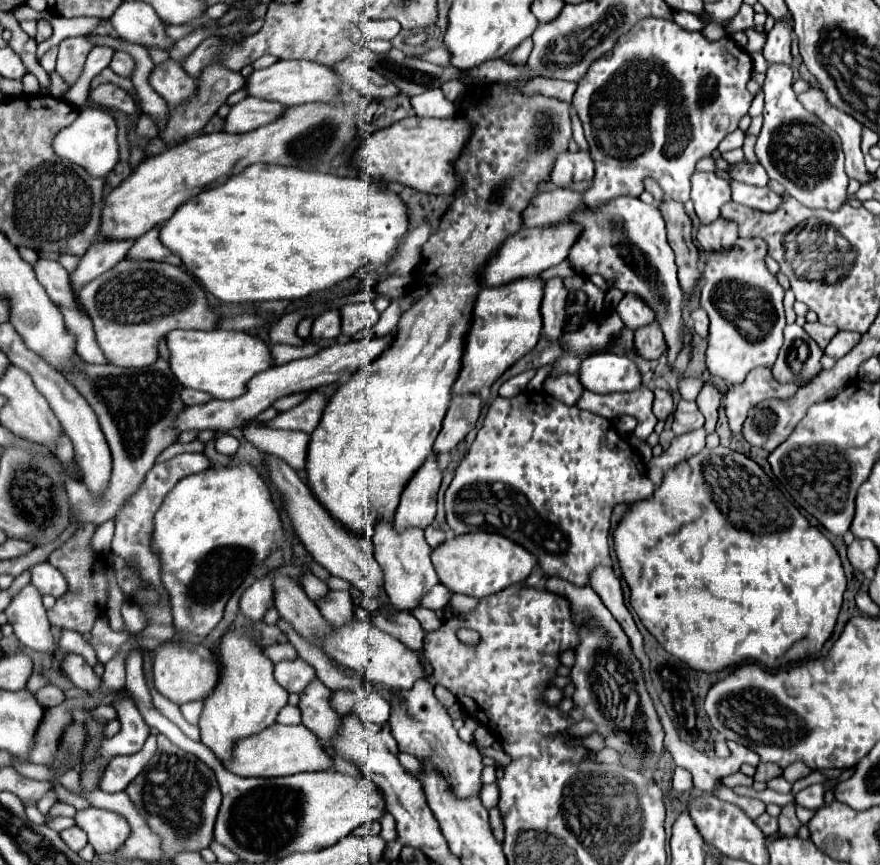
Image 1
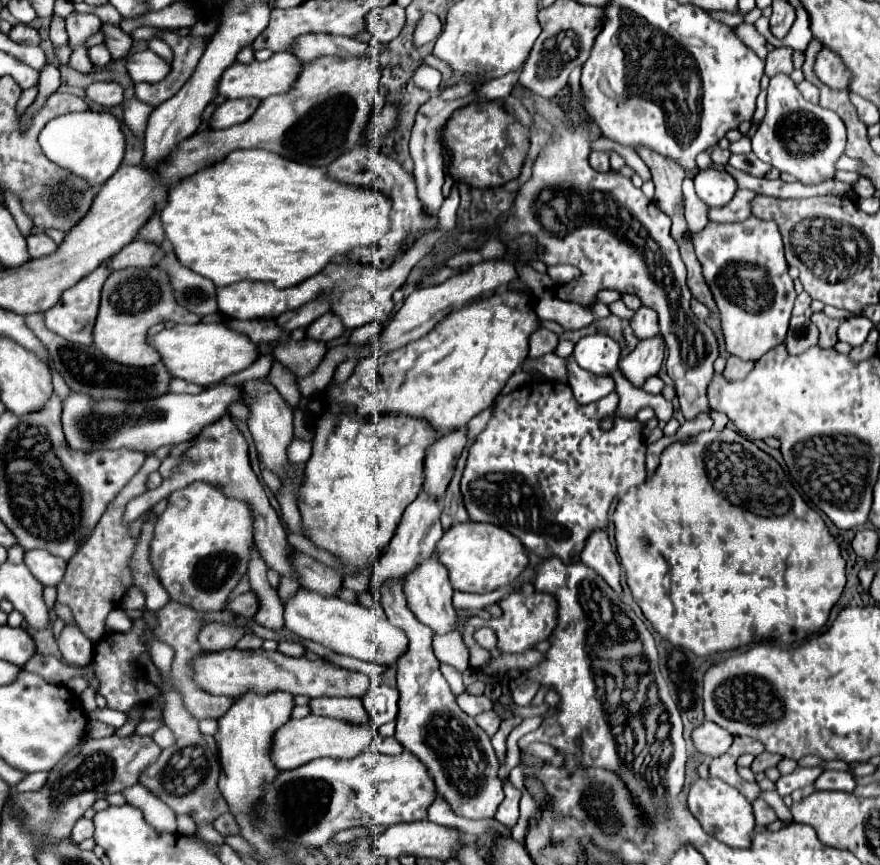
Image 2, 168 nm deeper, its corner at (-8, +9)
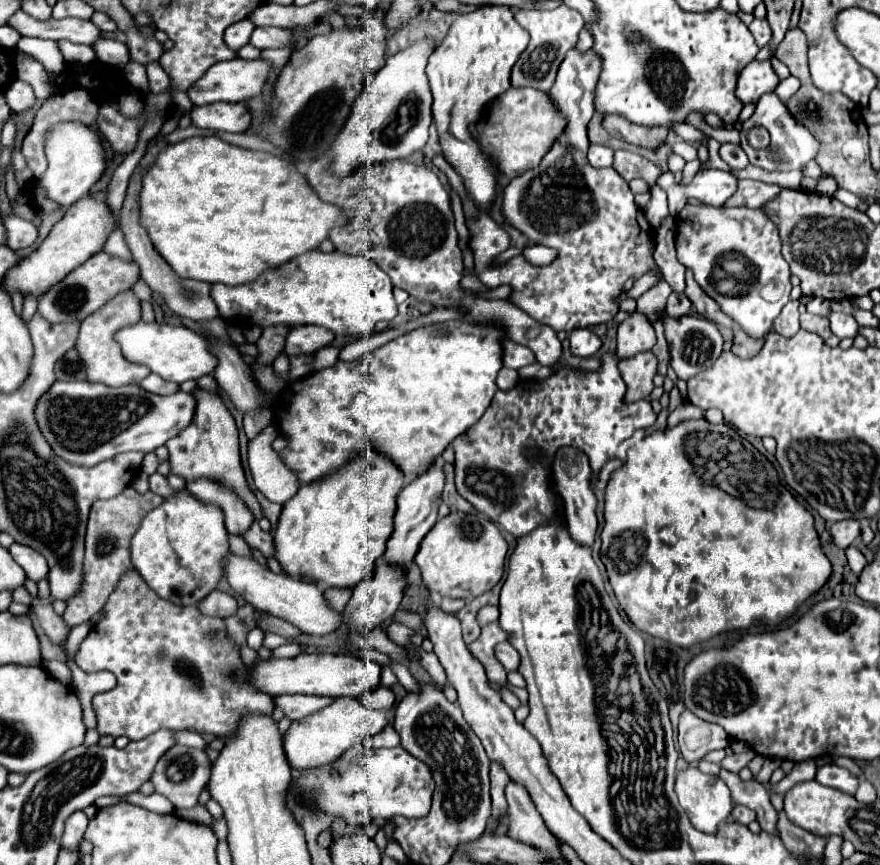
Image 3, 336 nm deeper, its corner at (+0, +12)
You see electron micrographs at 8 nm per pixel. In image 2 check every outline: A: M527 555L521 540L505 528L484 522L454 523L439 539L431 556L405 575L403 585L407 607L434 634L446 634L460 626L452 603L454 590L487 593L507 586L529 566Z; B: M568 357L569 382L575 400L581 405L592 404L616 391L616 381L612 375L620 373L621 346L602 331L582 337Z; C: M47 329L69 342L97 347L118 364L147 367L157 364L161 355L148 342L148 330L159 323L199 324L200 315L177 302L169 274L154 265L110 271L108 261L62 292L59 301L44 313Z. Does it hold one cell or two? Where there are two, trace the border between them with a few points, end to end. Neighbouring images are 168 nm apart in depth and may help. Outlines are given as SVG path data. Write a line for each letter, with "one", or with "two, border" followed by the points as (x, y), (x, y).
A: two, border (437, 549), (438, 559), (446, 568), (450, 585), (454, 589)
B: two, border (572, 355), (574, 361), (586, 371), (596, 375), (611, 376)
C: two, border (110, 271), (101, 286), (97, 315), (92, 327), (93, 345)

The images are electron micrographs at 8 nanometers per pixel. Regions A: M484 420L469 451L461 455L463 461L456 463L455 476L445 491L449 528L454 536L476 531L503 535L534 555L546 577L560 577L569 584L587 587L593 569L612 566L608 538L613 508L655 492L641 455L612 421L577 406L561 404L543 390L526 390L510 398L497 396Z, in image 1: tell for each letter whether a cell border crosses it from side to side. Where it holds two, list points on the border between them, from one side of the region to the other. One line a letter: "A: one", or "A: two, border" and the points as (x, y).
A: one

